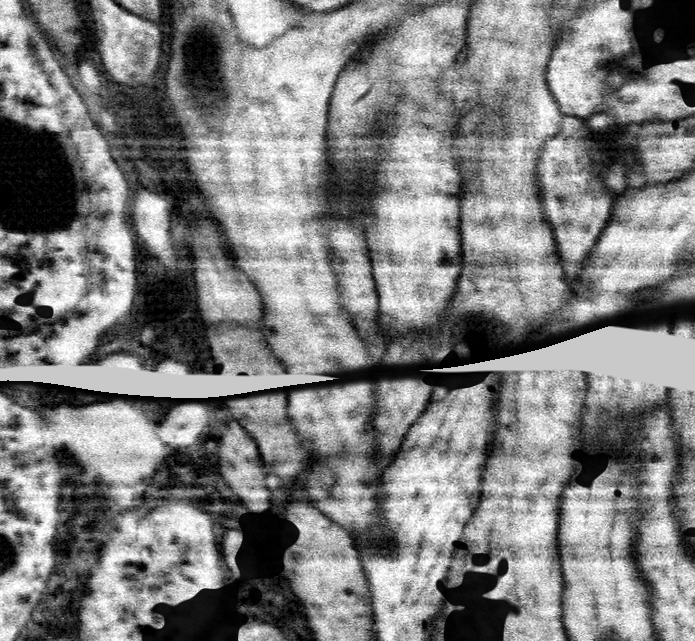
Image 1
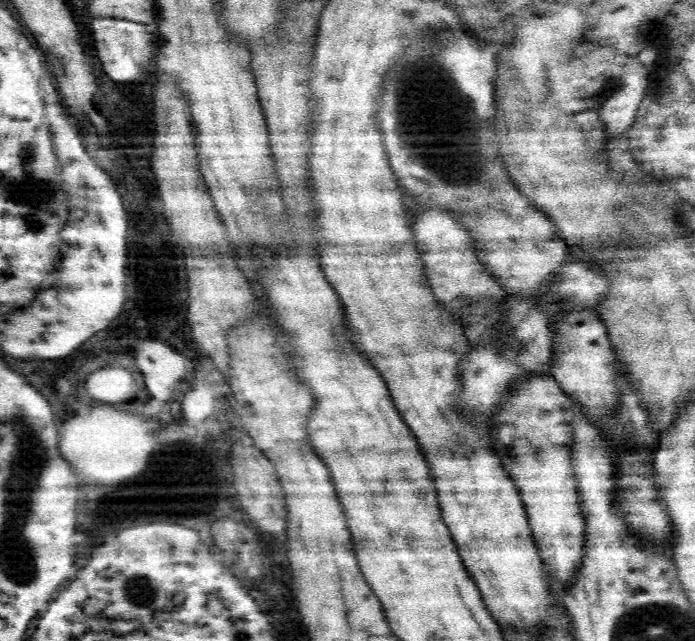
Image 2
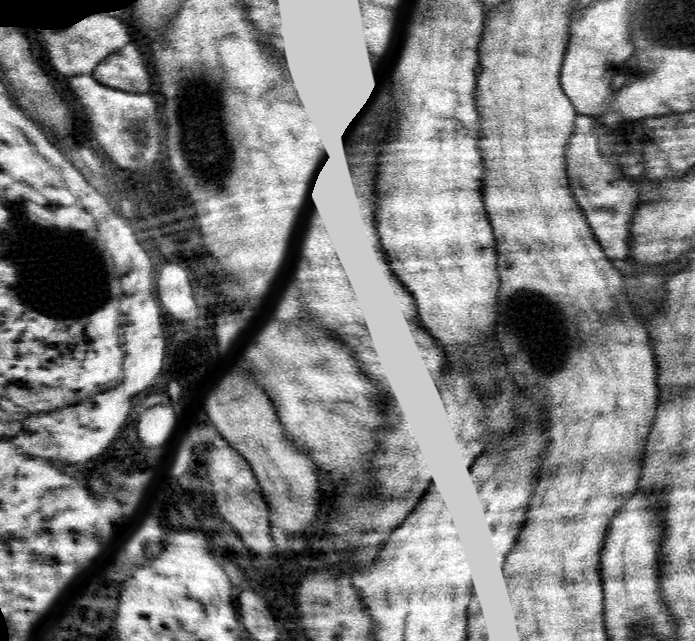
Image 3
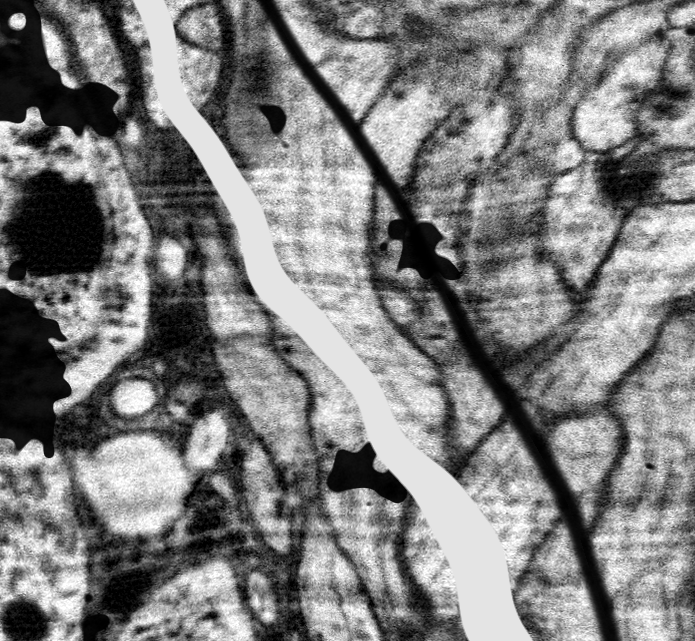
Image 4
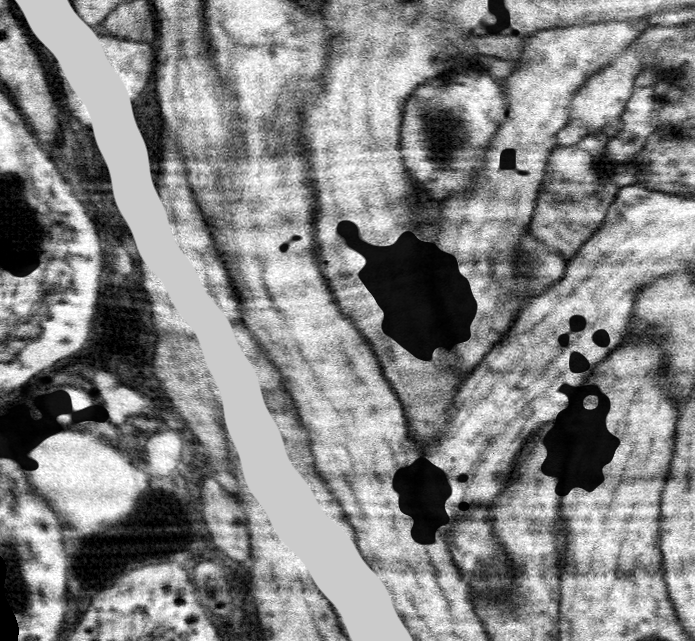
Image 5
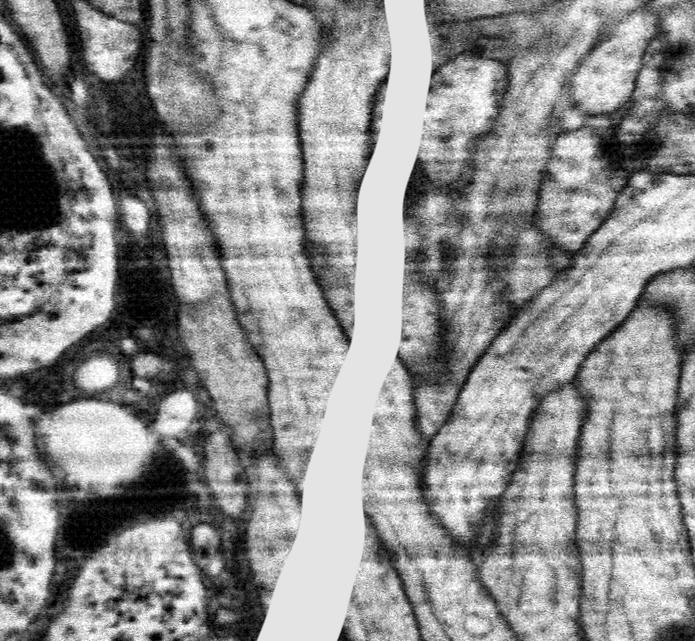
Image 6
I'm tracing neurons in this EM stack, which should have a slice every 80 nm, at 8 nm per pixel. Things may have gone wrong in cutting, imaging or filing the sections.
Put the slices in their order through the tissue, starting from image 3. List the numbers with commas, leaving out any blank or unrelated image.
3, 1, 4, 6, 5, 2

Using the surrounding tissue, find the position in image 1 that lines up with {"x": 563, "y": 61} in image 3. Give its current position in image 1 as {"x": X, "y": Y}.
{"x": 553, "y": 56}

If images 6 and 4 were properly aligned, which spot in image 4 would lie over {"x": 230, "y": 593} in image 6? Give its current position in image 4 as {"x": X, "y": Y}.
{"x": 284, "y": 639}

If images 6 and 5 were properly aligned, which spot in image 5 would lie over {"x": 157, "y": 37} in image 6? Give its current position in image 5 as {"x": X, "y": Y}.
{"x": 170, "y": 53}

